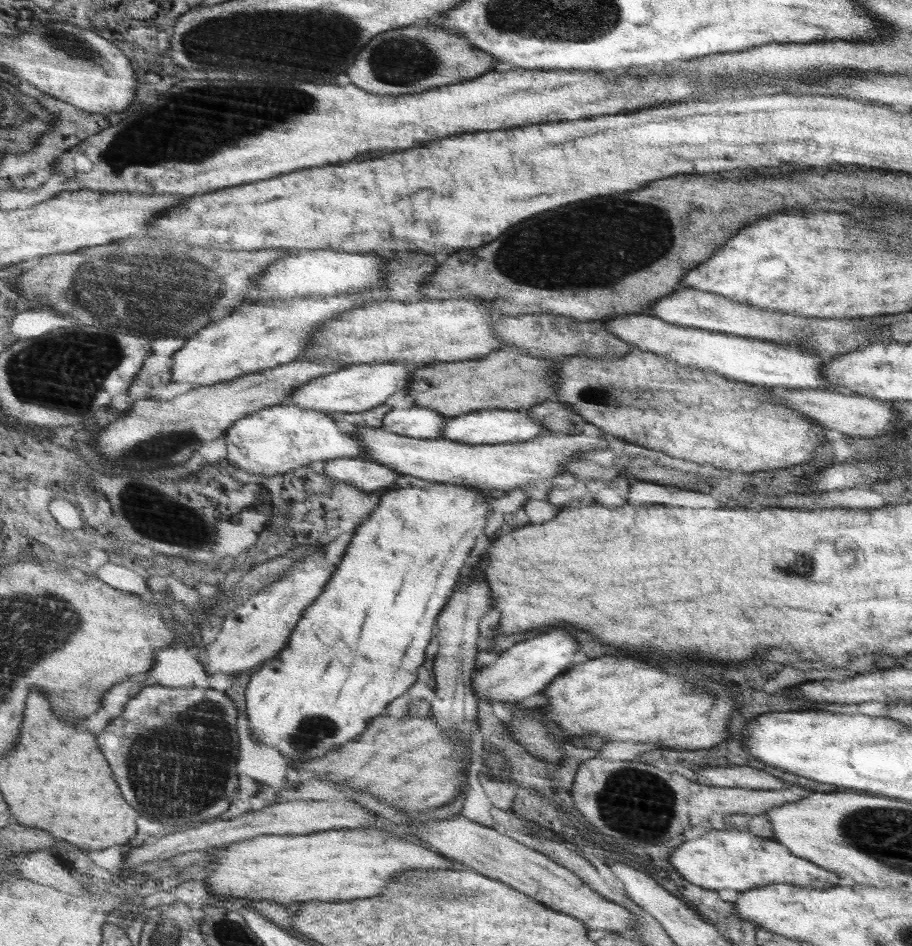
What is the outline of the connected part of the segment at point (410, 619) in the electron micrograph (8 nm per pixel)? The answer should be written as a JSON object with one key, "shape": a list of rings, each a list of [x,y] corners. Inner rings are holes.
{"shape":[[[434,481],[434,484],[429,488],[395,486],[385,490],[379,510],[374,515],[369,516],[368,520],[365,520],[364,524],[353,534],[335,574],[324,587],[324,592],[303,612],[303,618],[299,620],[298,626],[292,631],[288,648],[284,648],[276,659],[269,660],[268,664],[262,665],[260,670],[250,677],[245,697],[251,736],[278,749],[282,756],[290,757],[293,764],[315,762],[317,758],[328,754],[328,751],[336,750],[336,747],[359,738],[360,734],[367,730],[372,720],[384,714],[388,703],[398,696],[402,696],[418,679],[418,668],[423,666],[427,647],[431,644],[436,616],[444,608],[444,604],[448,602],[448,598],[454,590],[454,584],[460,576],[460,570],[466,562],[466,556],[470,554],[470,550],[474,546],[474,538],[484,532],[486,510],[488,510],[486,496],[482,496],[482,494],[478,496],[476,490],[470,490],[466,486],[456,486],[450,482]]]}

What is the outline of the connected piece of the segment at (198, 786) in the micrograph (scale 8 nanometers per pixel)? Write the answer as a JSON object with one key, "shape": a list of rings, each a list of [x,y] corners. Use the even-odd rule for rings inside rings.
{"shape":[[[160,684],[145,687],[130,700],[130,704],[126,706],[124,714],[118,716],[112,722],[112,726],[108,726],[108,730],[104,734],[100,734],[100,744],[102,744],[104,754],[108,756],[108,760],[112,760],[112,768],[116,772],[116,778],[120,780],[120,786],[124,788],[124,796],[128,796],[128,802],[136,804],[136,808],[140,808],[142,816],[150,816],[150,818],[156,818],[156,820],[166,820],[163,823],[165,825],[170,824],[170,826],[166,826],[169,829],[174,828],[172,824],[176,824],[179,827],[180,824],[198,824],[200,826],[200,824],[220,818],[220,814],[228,812],[238,794],[238,790],[240,790],[238,710],[226,692],[218,691],[214,688],[202,688],[202,686],[176,688]]]}

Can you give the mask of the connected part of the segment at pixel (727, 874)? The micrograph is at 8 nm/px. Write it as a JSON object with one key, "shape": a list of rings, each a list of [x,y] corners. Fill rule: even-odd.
{"shape":[[[710,829],[699,838],[678,846],[669,861],[685,880],[714,892],[721,889],[752,891],[775,883],[796,884],[805,888],[831,888],[844,883],[837,872],[832,872],[811,860],[796,856],[779,841],[756,836],[738,829]]]}

